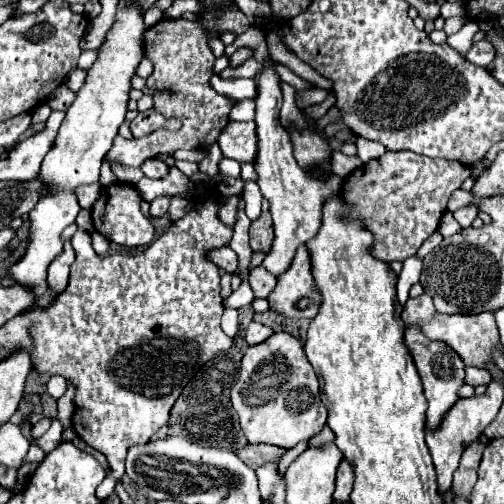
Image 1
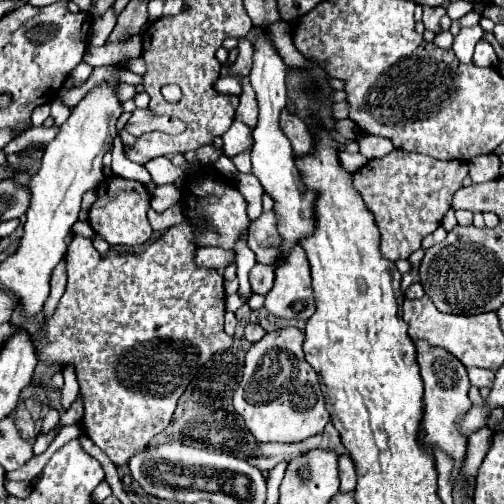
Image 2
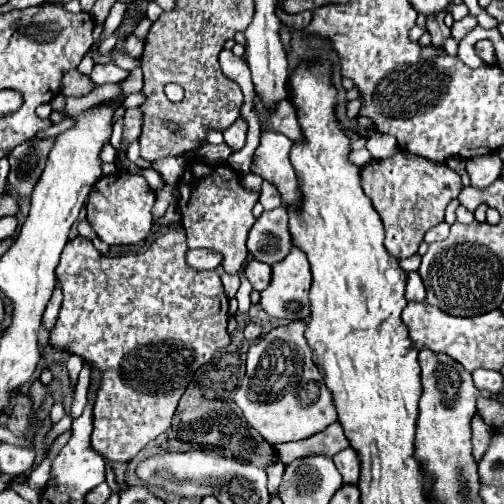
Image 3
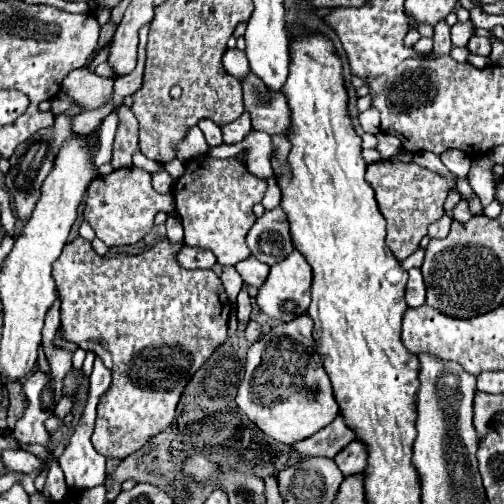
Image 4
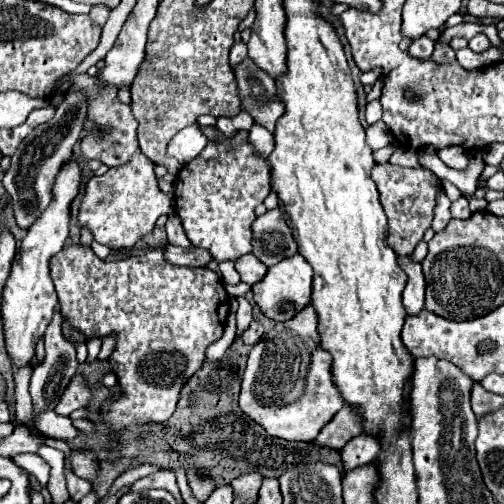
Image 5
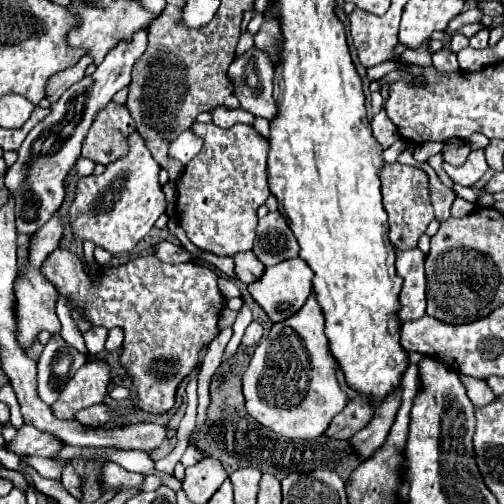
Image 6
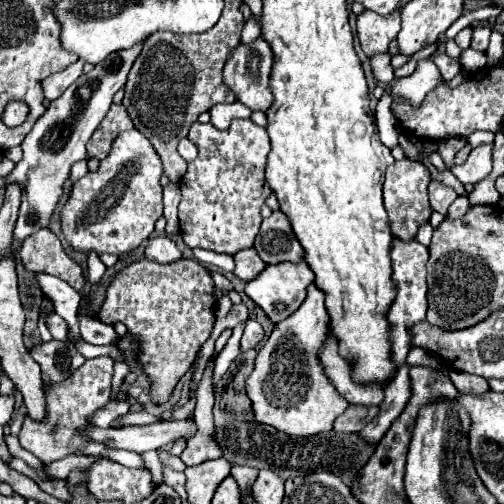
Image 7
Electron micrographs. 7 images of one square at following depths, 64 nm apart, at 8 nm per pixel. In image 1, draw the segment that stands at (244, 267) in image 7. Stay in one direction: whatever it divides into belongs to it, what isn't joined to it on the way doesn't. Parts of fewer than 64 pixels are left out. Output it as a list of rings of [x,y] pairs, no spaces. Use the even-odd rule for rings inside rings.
[[[258,266],[250,272],[250,286],[252,286],[254,298],[268,298],[270,292],[274,290],[276,282],[278,280],[270,272],[264,272],[262,266]]]

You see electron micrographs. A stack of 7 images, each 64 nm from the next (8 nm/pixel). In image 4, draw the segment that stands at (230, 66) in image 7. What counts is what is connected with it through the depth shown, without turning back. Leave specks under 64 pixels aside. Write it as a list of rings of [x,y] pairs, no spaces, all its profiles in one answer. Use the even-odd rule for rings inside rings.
[[[252,74],[244,78],[242,88],[246,110],[252,116],[252,128],[270,136],[286,134],[290,128],[290,108],[284,94],[272,96],[272,92],[268,92],[268,88],[264,88]]]

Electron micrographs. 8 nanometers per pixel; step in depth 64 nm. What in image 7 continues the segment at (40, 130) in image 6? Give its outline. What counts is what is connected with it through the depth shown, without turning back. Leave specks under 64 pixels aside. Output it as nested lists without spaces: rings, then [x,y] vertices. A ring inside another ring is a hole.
[[[138,42],[132,48],[114,52],[104,62],[96,64],[92,72],[82,74],[72,86],[68,86],[68,90],[58,100],[50,102],[46,114],[34,124],[30,134],[24,138],[22,160],[6,176],[8,184],[18,184],[22,190],[12,250],[18,250],[26,236],[48,226],[50,216],[54,214],[58,200],[62,196],[62,188],[72,164],[86,158],[86,142],[98,128],[100,120],[106,116],[112,104],[112,96],[126,84],[128,72],[142,46],[144,42]]]

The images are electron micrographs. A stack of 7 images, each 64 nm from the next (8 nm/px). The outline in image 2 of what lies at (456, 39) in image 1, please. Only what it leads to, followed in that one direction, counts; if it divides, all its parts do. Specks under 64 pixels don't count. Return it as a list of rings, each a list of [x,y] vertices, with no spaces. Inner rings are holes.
[[[470,26],[470,28],[462,28],[458,36],[454,36],[454,44],[452,44],[452,50],[456,52],[458,60],[460,62],[472,62],[472,52],[474,52],[474,46],[476,42],[482,38],[484,30],[480,26]]]

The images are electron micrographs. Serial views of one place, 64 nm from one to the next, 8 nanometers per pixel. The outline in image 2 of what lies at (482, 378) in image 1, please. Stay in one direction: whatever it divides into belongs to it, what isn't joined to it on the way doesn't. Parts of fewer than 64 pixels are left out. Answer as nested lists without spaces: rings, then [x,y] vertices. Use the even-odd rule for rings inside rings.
[[[468,368],[468,378],[470,378],[470,384],[476,388],[482,388],[482,386],[492,388],[494,384],[494,372],[482,370],[482,368]]]

